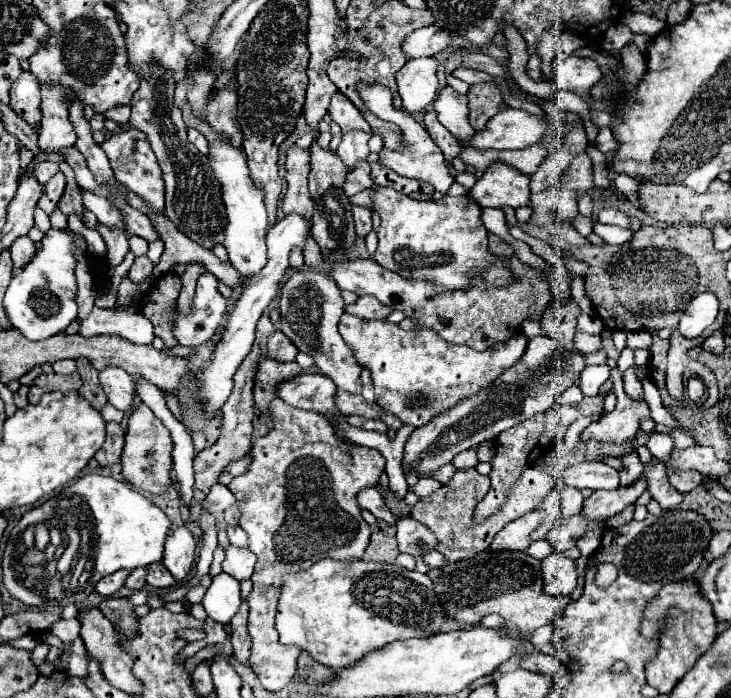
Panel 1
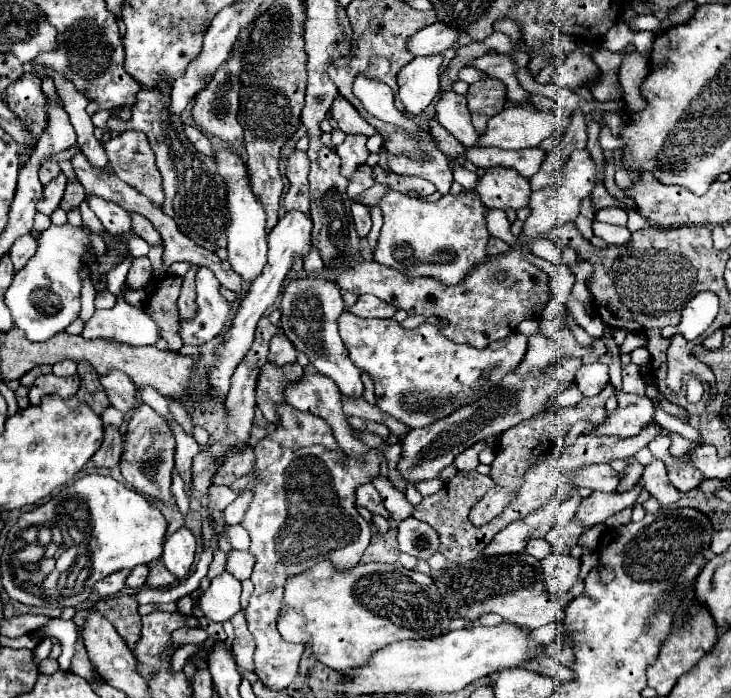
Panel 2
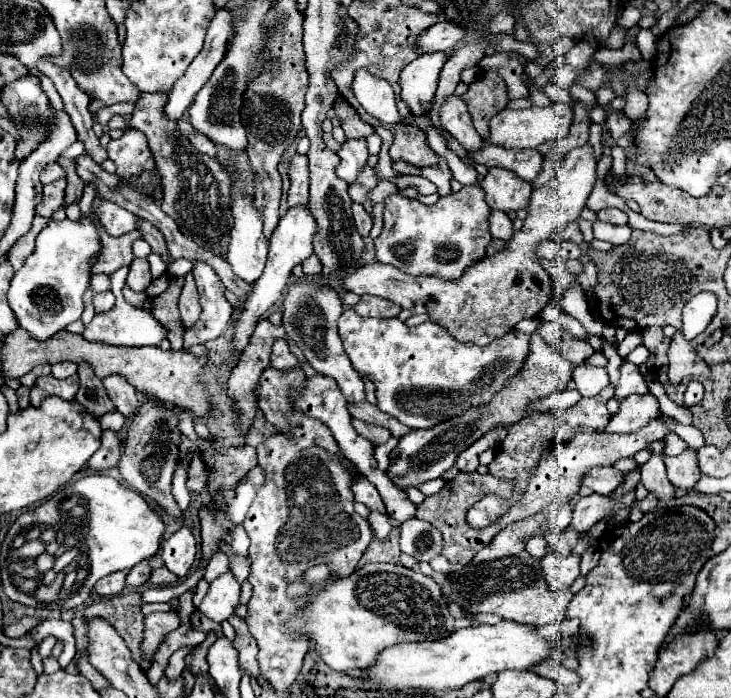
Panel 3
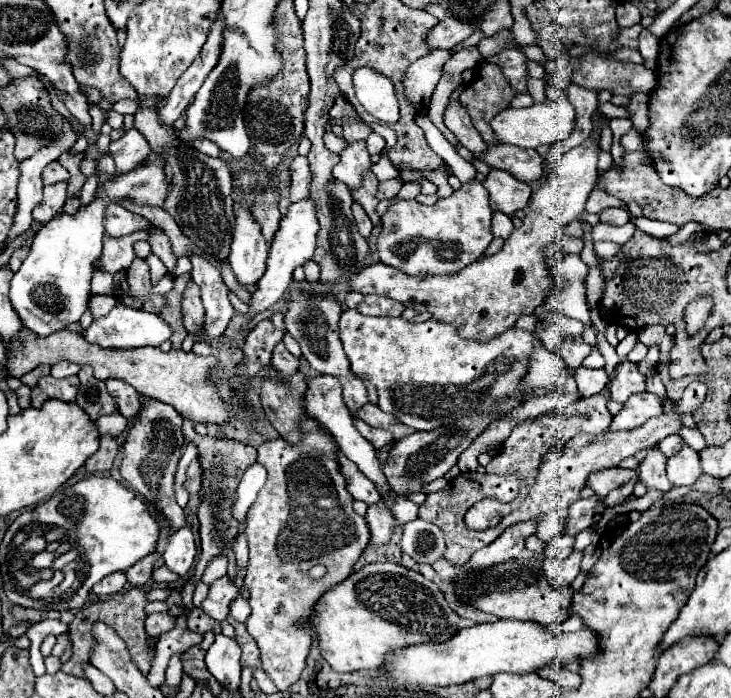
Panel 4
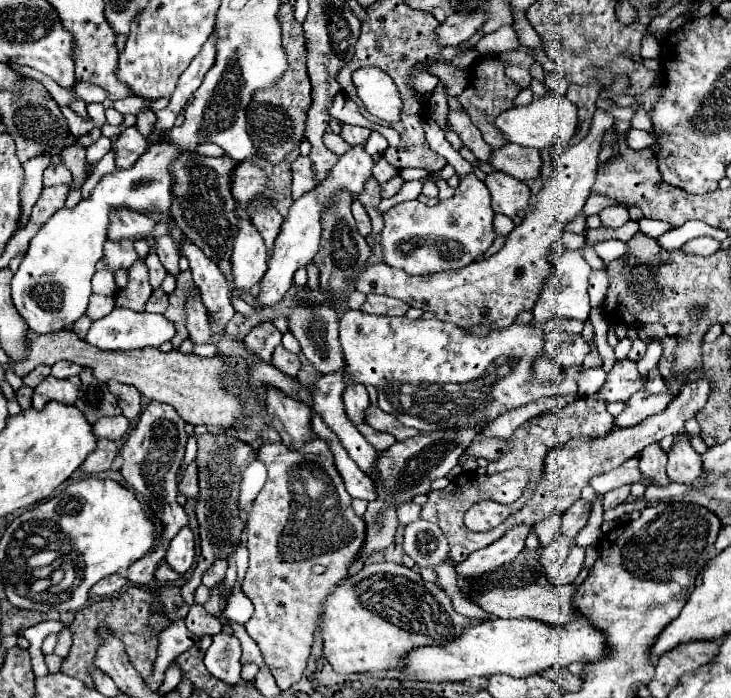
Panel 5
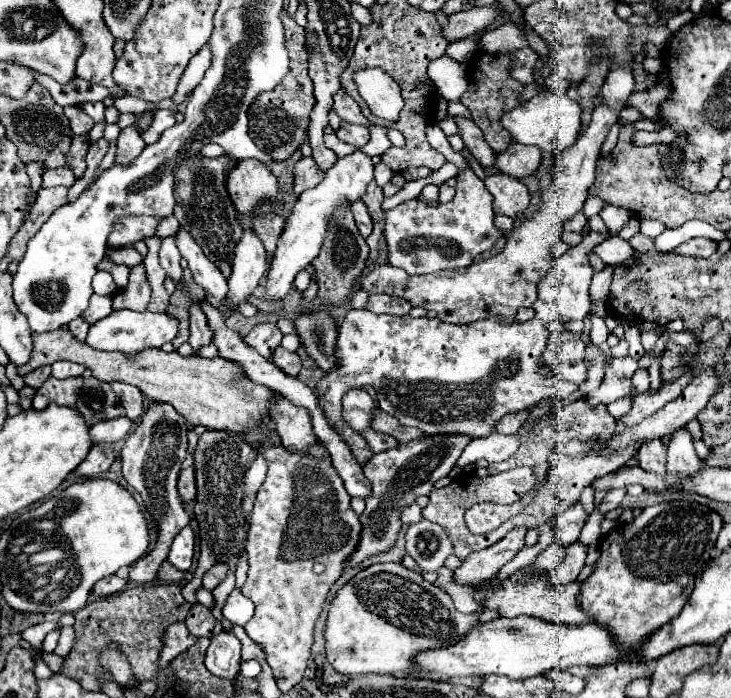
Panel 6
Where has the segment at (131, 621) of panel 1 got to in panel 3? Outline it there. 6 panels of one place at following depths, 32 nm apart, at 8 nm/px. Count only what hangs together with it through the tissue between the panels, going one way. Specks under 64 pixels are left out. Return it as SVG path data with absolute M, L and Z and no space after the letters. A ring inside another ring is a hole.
M132 590L132 592L128 592L128 594L118 594L118 596L112 596L112 598L106 598L106 600L100 600L100 602L96 602L96 604L92 604L92 606L84 606L84 608L76 608L76 614L74 614L74 620L72 620L72 626L74 626L74 638L76 638L76 656L74 656L74 660L64 668L68 674L80 674L80 670L78 670L78 664L76 664L76 660L80 658L80 656L88 656L88 622L92 620L92 618L102 618L102 620L106 620L108 624L112 624L114 628L116 628L116 632L124 638L124 642L126 642L126 646L130 648L130 652L132 652L132 658L134 658L134 662L140 666L140 670L142 672L148 672L148 668L150 668L150 660L144 656L144 652L142 652L142 640L144 640L144 614L142 614L142 596L140 596L140 592L136 592L136 590Z

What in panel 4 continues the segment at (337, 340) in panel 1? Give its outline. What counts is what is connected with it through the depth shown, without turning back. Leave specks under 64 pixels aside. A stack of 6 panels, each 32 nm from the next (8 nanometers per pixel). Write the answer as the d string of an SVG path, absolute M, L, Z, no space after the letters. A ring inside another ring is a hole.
M292 290L290 302L288 302L288 314L284 316L284 320L286 320L286 332L298 340L302 354L310 362L310 366L318 374L332 374L332 376L338 376L342 380L344 402L352 414L352 418L356 420L356 412L368 404L368 392L366 392L366 386L356 376L350 374L348 358L342 350L342 342L338 338L340 312L342 312L342 308L332 296L318 298L318 296L306 294L304 290Z

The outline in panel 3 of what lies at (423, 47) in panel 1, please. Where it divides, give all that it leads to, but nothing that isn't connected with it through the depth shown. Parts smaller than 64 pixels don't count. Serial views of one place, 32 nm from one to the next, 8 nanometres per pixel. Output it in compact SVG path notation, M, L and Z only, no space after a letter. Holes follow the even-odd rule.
M444 20L438 22L434 26L430 26L422 38L418 38L418 46L422 52L436 52L436 50L444 50L448 52L450 48L454 48L464 36L468 34L468 30L452 20Z

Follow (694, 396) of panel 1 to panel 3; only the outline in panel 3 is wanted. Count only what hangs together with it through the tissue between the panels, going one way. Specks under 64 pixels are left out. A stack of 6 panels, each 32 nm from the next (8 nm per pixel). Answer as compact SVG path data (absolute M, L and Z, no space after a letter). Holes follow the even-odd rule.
M690 381L687 385L686 392L684 392L684 408L690 410L692 406L700 404L704 398L704 386L698 381Z

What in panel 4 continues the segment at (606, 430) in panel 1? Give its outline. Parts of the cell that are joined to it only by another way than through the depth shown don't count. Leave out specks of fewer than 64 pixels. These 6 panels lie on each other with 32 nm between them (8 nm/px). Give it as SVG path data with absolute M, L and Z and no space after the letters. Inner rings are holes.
M648 392L632 394L632 398L628 398L628 402L624 404L622 412L614 416L610 430L632 430L634 426L642 426L648 418L662 412L664 412L664 400L660 396Z

